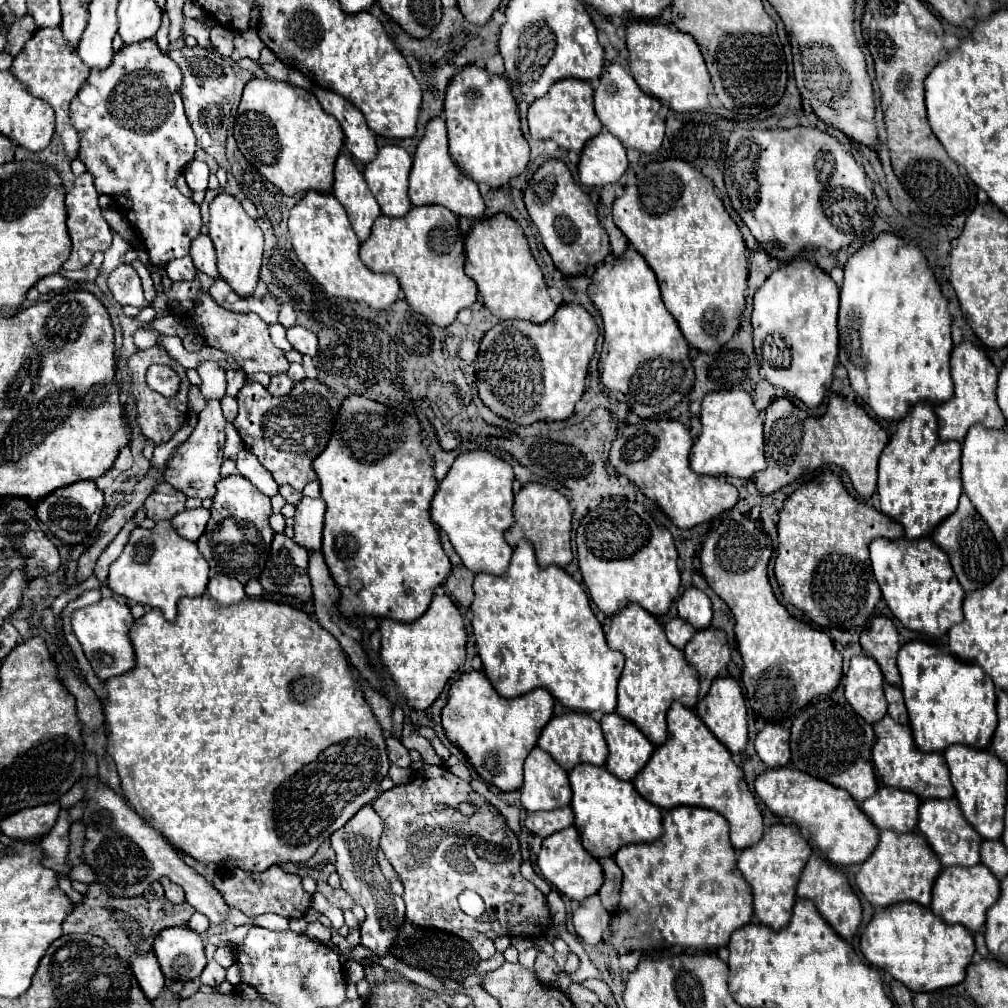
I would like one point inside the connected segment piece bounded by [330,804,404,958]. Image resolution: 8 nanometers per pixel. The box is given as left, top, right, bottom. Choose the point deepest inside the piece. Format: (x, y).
(356, 844)

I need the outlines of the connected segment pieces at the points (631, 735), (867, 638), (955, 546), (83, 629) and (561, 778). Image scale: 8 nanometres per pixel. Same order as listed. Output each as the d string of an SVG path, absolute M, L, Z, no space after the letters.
M608 714L600 720L610 756L606 768L620 780L632 780L644 768L654 752L650 740L622 716Z
M876 616L870 622L870 628L860 634L860 646L864 654L872 656L878 662L884 674L884 680L892 686L898 686L900 672L896 668L896 656L900 650L900 642L898 642L898 632L892 620Z
M962 494L958 510L932 532L932 540L936 546L940 546L948 554L950 564L954 568L954 574L956 574L956 578L966 594L988 586L1004 566L1002 554L994 542L992 532L988 530L986 522L978 516L978 512L974 510L974 506L966 494Z
M100 600L92 604L92 610L74 610L72 614L72 632L78 638L94 674L100 680L120 676L134 666L134 650L128 638L128 630L134 624L130 610L122 610L116 600Z
M538 746L524 762L524 784L520 792L522 808L528 812L550 812L570 806L572 800L568 774Z

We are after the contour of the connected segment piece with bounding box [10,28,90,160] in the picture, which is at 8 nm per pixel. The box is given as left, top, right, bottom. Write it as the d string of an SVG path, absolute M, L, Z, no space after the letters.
M40 28L26 42L26 46L20 50L20 54L14 56L10 72L14 74L16 80L20 80L28 88L28 92L32 96L36 96L36 98L40 98L40 100L44 100L46 104L52 106L52 110L56 114L56 134L60 138L60 144L66 152L68 160L74 160L78 156L80 144L78 144L76 130L70 124L68 106L70 106L72 98L78 94L80 86L88 80L90 68L86 68L86 64L80 62L78 52L70 50L70 46L62 38L60 28Z

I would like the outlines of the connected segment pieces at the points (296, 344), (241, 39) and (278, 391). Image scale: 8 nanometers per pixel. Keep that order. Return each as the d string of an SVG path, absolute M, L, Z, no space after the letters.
M292 326L286 330L288 334L288 342L292 344L294 350L298 350L300 354L308 354L308 356L314 356L318 352L318 338L314 332L310 332L308 328L304 326Z
M248 28L246 32L236 32L234 42L236 42L236 50L232 54L232 60L240 60L240 58L258 60L260 50L264 48L264 44L258 38L258 34L256 34L254 28Z
M276 374L276 376L272 376L272 380L270 380L268 392L270 392L272 396L284 396L284 394L290 392L292 384L294 384L294 382L292 382L286 374Z

